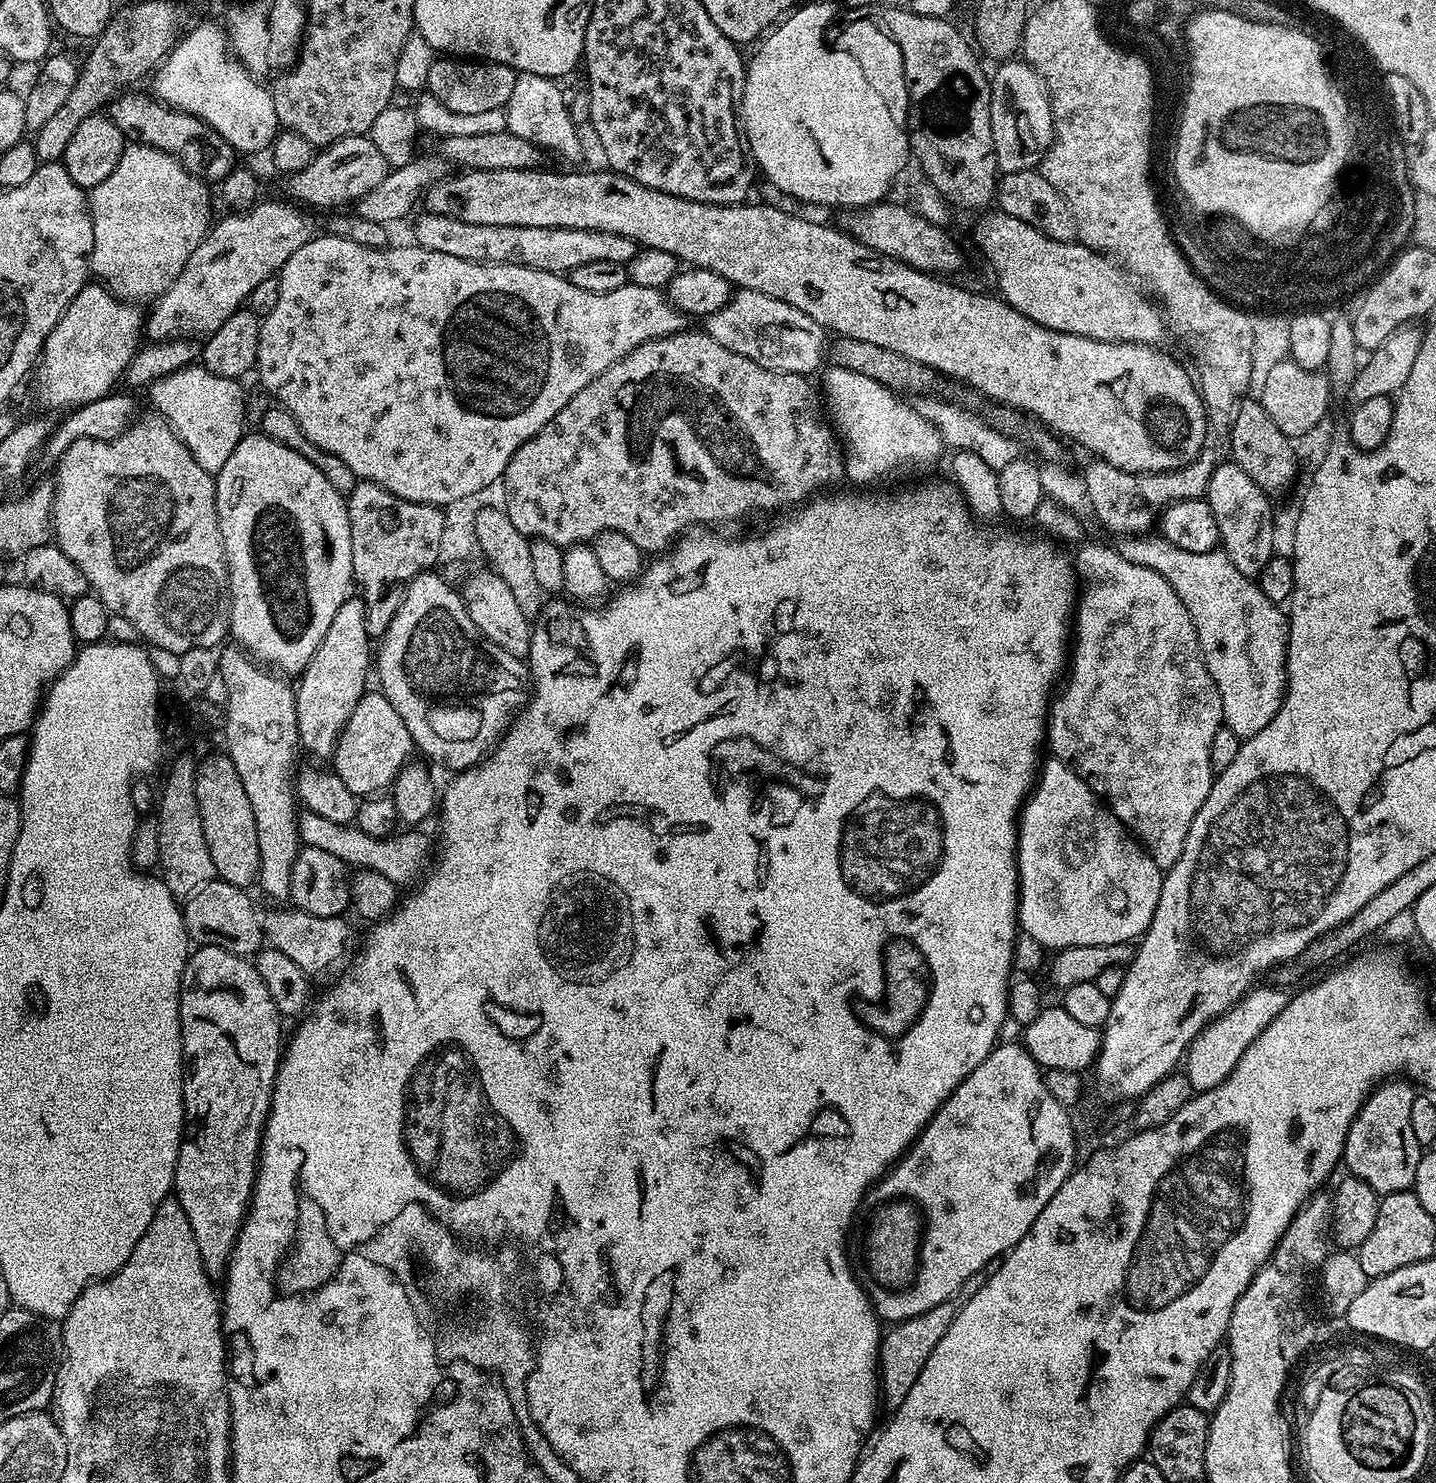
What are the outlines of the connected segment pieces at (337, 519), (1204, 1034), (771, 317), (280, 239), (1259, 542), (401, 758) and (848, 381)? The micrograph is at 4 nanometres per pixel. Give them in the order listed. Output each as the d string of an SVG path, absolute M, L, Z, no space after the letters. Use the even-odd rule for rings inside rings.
M245 434L238 442L238 446L234 446L234 454L226 458L226 466L222 466L220 472L214 476L224 560L228 563L228 631L231 639L236 639L237 641L233 641L257 661L271 666L280 674L289 674L288 672L299 674L303 672L304 665L310 662L314 650L318 650L326 630L330 630L330 622L334 622L338 606L342 606L342 602L349 599L351 592L348 591L353 591L354 588L348 506L345 497L341 496L338 490L334 490L334 486L330 486L330 482L326 482L326 477L317 468L310 466L310 462L306 462L302 454L294 454L294 450L266 438L263 434L255 435Z
M1253 987L1237 1004L1207 1024L1188 1048L1186 1075L1193 1093L1205 1092L1222 1083L1234 1070L1250 1042L1254 1042L1254 1038L1258 1038L1258 1034L1262 1034L1262 1030L1266 1030L1266 1026L1270 1026L1272 1019L1288 1004L1290 996L1289 993L1284 993L1287 991L1283 987L1260 987Z
M739 289L732 299L722 306L713 316L707 317L706 331L714 342L758 362L758 366L771 372L789 372L799 376L808 376L824 360L824 336L826 330L814 318L802 314L790 302L770 298L761 292Z
M266 200L257 202L247 212L228 214L225 220L217 219L208 229L194 254L190 254L186 266L182 266L182 274L178 274L172 285L151 305L152 313L146 316L149 341L206 338L218 330L230 314L245 307L254 286L273 279L290 254L312 239L314 229L307 211L292 202L279 204L276 200Z
M1220 462L1217 463L1214 472L1210 474L1206 501L1218 524L1219 543L1222 545L1222 551L1230 558L1230 562L1234 562L1234 570L1239 570L1244 576L1260 577L1266 562L1270 562L1270 558L1277 551L1276 528L1272 525L1273 501L1268 493L1262 491L1258 482L1254 482L1254 478L1250 478L1250 474L1246 474L1246 470L1242 470L1237 464Z
M368 690L354 706L346 726L340 732L330 764L336 776L346 782L346 790L358 798L368 798L391 789L396 775L413 759L412 752L412 735L410 730L406 730L406 722L402 722L398 710L390 706L383 692Z
M835 366L829 367L829 372L824 376L824 388L822 384L822 400L826 405L827 415L830 417L830 423L838 433L839 439L842 441L844 451L844 475L850 481L853 480L853 485L856 486L872 486L875 480L884 480L887 476L892 476L895 472L904 472L907 468L928 468L940 456L940 451L945 451L946 445L940 439L939 430L933 426L929 420L922 418L922 414L918 414L918 410L912 408L911 403L907 399L901 398L895 391L892 391L887 386L879 384L878 381L868 378L862 373L855 373L852 369L838 368Z

